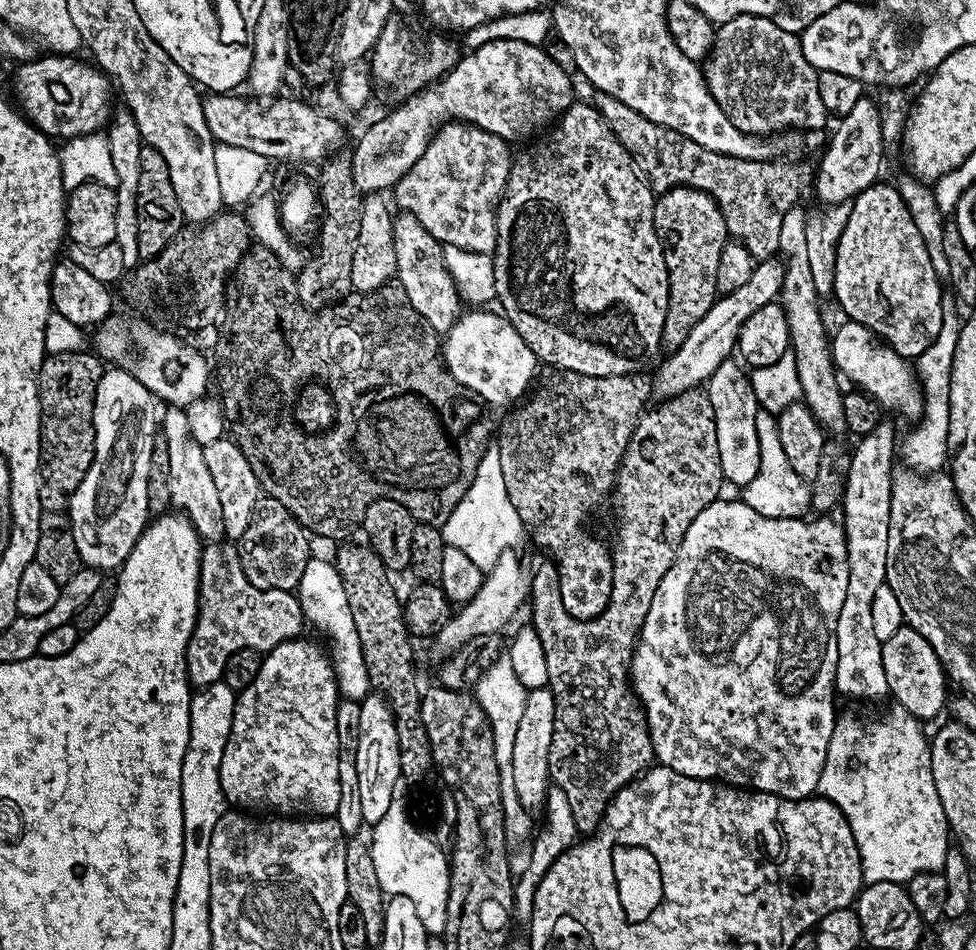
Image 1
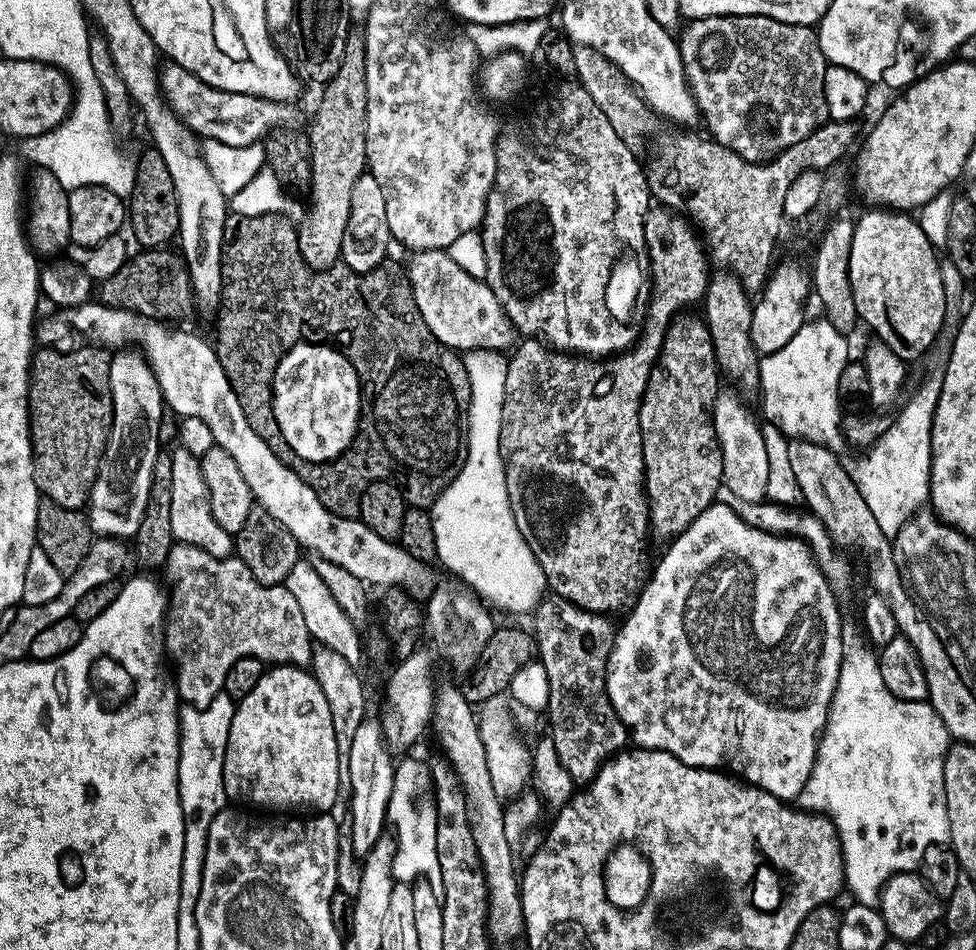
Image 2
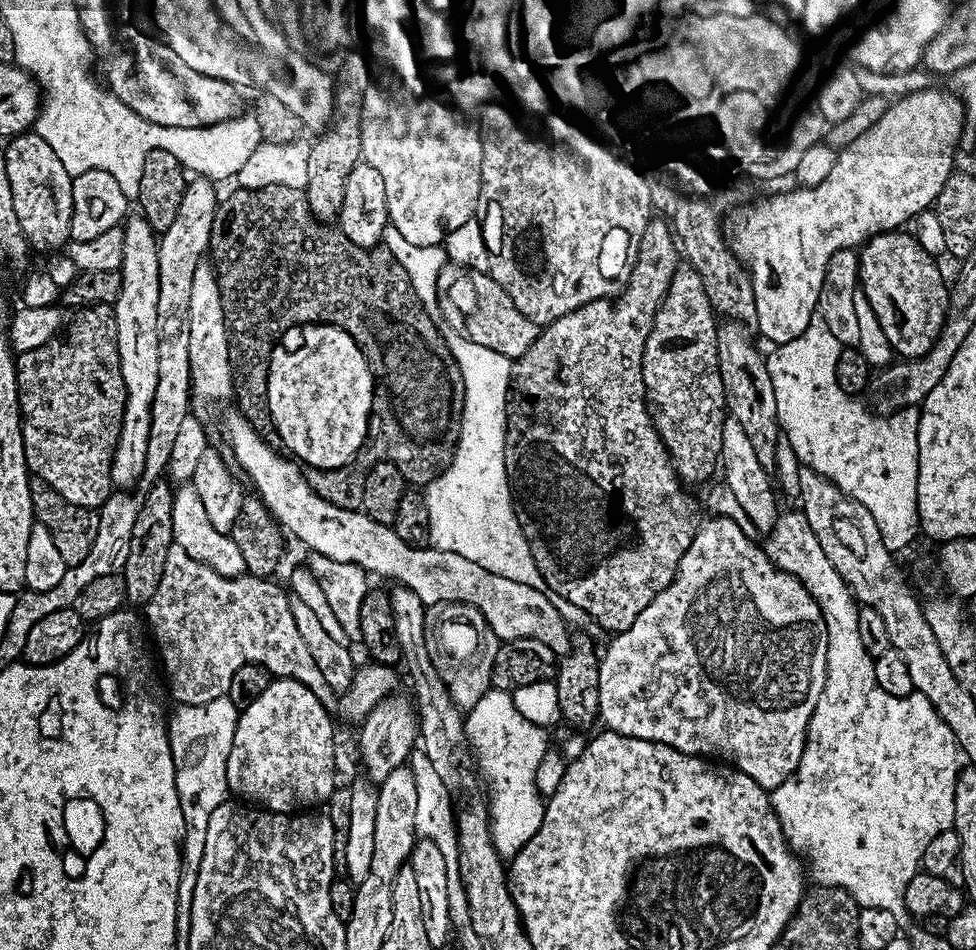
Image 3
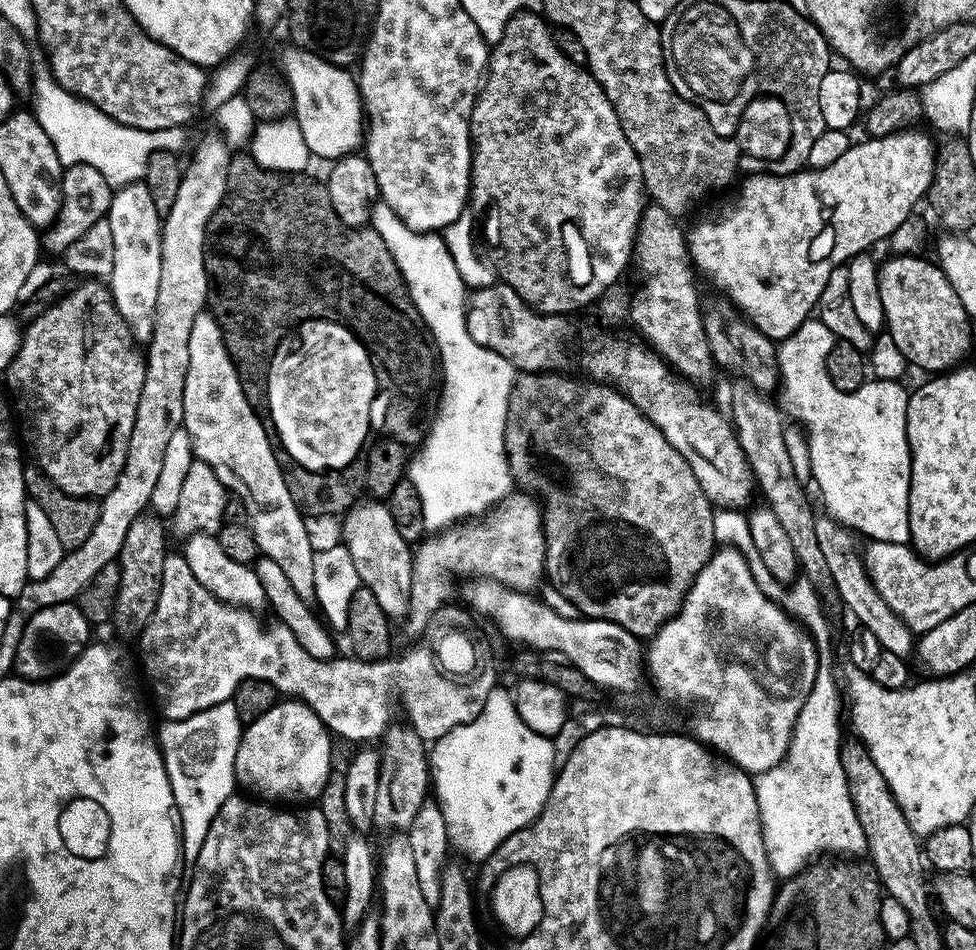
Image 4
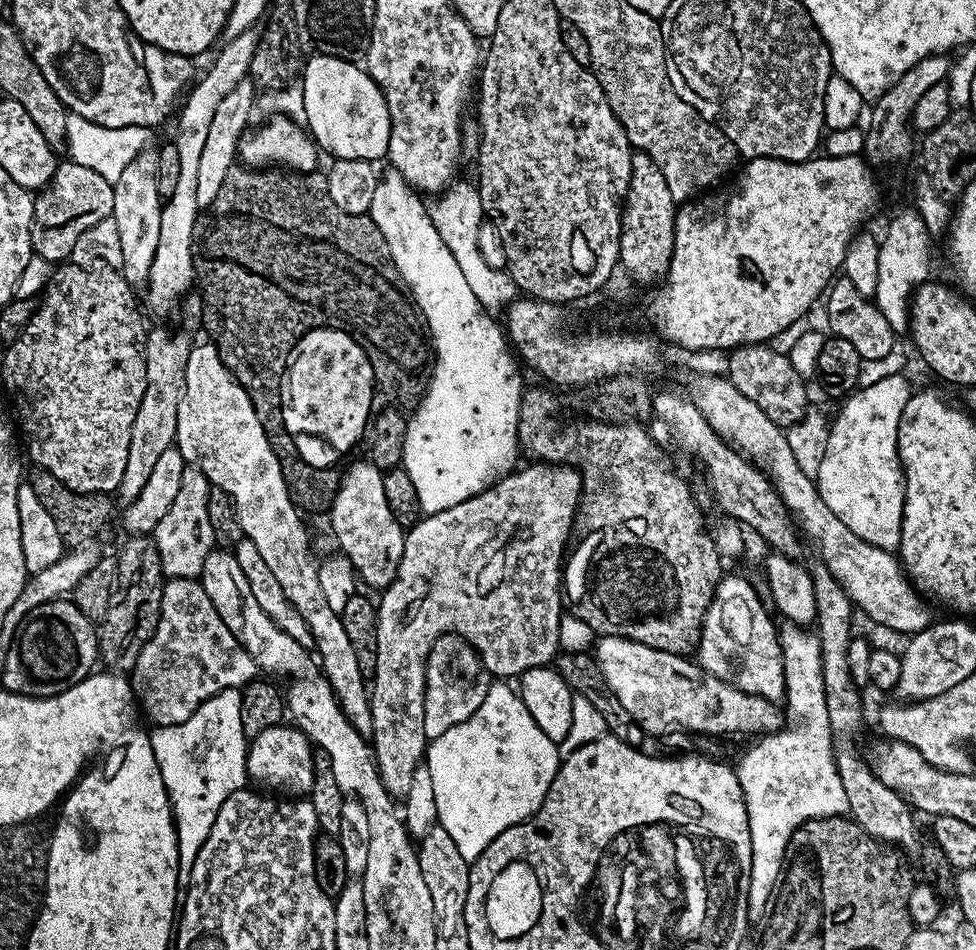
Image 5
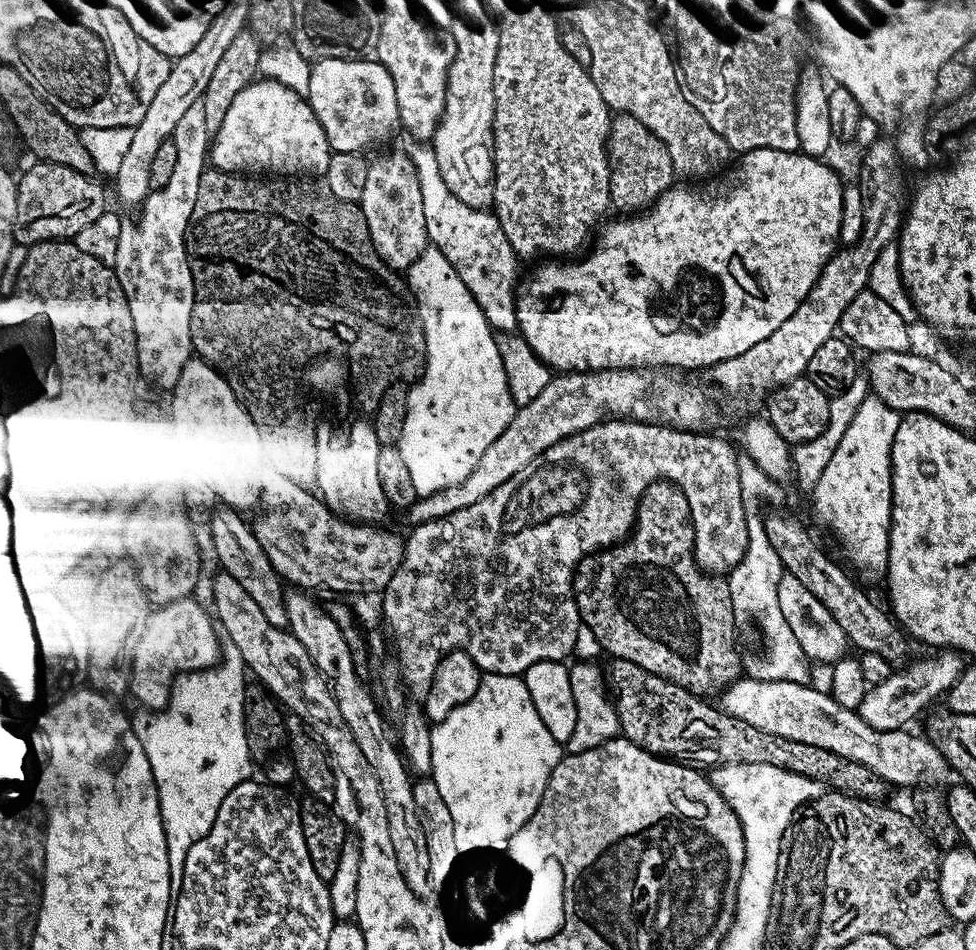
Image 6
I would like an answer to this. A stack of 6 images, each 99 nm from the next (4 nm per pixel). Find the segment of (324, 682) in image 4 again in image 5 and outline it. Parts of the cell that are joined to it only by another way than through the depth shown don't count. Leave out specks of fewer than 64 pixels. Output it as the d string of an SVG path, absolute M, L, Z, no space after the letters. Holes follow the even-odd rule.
M199 579L168 580L162 594L158 626L152 637L144 643L144 648L136 655L136 664L130 670L132 692L143 715L147 719L149 716L153 725L162 728L181 724L186 722L186 718L190 718L190 714L194 714L194 710L198 710L202 702L227 688L240 688L253 679L257 672L256 663L234 638L234 634L230 634L226 622L222 622L218 610L214 610L214 602L210 602ZM455 634L439 636L426 662L426 686L424 687L424 735L429 741L436 740L450 726L466 722L482 706L490 683L489 673L480 661L476 649Z

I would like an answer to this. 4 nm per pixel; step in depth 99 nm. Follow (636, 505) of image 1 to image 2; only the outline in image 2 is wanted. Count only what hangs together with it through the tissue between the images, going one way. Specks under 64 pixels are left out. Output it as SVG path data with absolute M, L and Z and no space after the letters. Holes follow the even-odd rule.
M681 314L672 321L666 334L666 342L660 351L660 357L652 365L652 373L648 379L648 385L644 391L644 397L640 400L640 433L642 434L642 450L644 451L644 487L648 498L648 510L650 513L650 532L653 537L661 536L664 542L671 541L689 528L694 518L701 516L708 507L717 499L716 491L721 491L724 475L722 474L722 450L714 430L712 411L716 396L722 391L722 373L716 362L716 351L712 345L712 336L708 333L708 325L699 315ZM545 595L544 599L534 609L536 630L534 629L535 651L538 662L546 666L546 678L550 678L550 698L546 715L552 723L550 742L558 750L558 758L562 766L572 775L577 785L587 785L598 774L600 767L611 760L617 752L623 752L629 747L630 733L628 727L621 722L606 690L608 677L608 659L616 641L617 625L611 624L607 615L598 612L587 612L575 604L569 604L561 596Z

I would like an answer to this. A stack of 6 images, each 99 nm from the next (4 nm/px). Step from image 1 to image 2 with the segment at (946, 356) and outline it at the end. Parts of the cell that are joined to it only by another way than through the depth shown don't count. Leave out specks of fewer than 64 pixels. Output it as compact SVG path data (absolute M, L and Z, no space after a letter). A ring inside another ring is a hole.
M928 376L924 385L909 398L903 401L904 409L900 417L896 416L892 425L872 447L863 453L864 456L856 465L851 465L852 481L858 486L874 522L882 526L882 534L890 538L906 526L911 516L916 515L929 503L928 487L932 473L932 423L934 410L940 397L941 377Z

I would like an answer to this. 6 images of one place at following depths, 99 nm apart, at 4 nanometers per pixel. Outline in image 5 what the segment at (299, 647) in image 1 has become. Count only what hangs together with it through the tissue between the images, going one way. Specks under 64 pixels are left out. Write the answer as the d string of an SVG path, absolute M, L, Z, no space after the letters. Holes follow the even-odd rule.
M283 723L262 730L248 745L248 780L261 789L284 798L304 798L312 790L312 754L314 745L306 733Z

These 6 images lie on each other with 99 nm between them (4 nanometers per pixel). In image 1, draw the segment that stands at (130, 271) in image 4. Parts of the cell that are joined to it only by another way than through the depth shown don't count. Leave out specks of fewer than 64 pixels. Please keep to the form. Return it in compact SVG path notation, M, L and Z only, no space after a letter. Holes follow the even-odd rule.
M112 366L98 382L94 402L96 461L86 478L67 497L66 515L72 523L81 565L97 570L119 569L150 523L148 479L152 473L154 438L158 434L158 397L138 382L135 372Z

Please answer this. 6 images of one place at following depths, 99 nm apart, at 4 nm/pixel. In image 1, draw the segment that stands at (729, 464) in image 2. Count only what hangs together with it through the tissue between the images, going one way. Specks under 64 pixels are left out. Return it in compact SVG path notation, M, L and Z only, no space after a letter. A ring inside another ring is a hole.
M729 358L722 362L709 377L706 391L710 398L710 406L714 406L714 426L718 434L718 458L725 481L729 485L732 483L737 486L754 482L754 474L758 474L760 465L758 426L756 425L758 405L749 373L735 359Z

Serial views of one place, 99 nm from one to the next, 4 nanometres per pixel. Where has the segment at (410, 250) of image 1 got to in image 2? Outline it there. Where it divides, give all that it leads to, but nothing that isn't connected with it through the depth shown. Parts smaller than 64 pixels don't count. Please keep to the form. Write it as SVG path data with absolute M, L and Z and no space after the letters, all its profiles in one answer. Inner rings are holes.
M421 249L411 256L406 266L408 280L422 318L438 342L453 350L478 350L485 346L504 350L517 343L517 330L487 281L466 273L445 249Z

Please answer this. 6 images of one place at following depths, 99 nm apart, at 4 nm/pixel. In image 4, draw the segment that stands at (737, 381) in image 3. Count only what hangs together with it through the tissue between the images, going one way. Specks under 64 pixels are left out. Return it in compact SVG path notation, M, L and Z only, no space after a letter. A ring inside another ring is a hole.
M736 382L732 388L732 412L730 419L736 430L736 437L744 451L746 462L752 468L755 487L765 496L766 507L774 510L774 518L786 530L790 543L794 545L796 562L801 573L804 572L813 585L831 585L830 570L826 570L826 558L822 558L822 546L818 546L816 533L817 513L812 512L812 504L804 493L805 485L800 483L794 474L793 463L790 462L789 451L786 450L783 437L786 425L781 409L768 401L765 393L759 392L747 382ZM776 408L777 409L776 409ZM781 416L781 417L780 417ZM784 419L784 420L783 420Z

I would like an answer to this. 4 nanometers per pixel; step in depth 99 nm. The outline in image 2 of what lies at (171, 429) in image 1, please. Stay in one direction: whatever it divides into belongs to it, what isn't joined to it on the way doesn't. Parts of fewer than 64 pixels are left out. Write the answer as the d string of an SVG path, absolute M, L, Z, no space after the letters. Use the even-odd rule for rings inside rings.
M177 447L172 452L172 481L170 482L170 530L173 541L190 546L198 546L208 554L231 556L234 552L233 533L222 530L214 522L210 510L210 496L206 490L206 480L202 478L200 457L190 454L185 448Z

